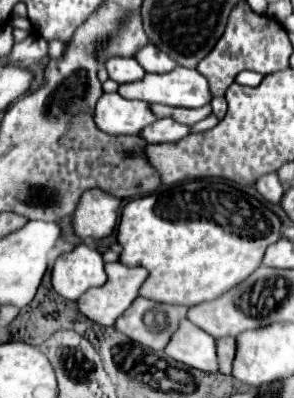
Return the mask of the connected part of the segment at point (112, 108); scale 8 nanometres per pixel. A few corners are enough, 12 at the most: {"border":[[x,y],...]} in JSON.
{"border":[[103,93],[95,125],[139,135],[157,117],[145,101]]}

